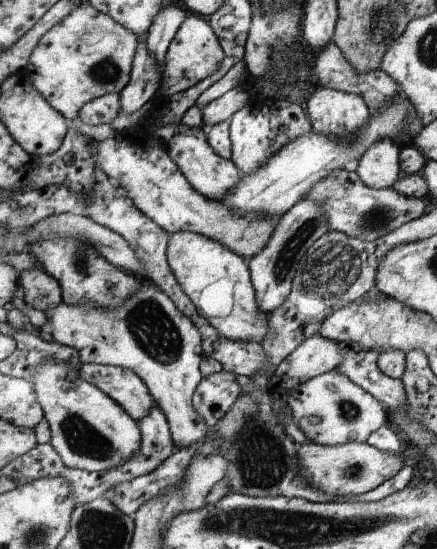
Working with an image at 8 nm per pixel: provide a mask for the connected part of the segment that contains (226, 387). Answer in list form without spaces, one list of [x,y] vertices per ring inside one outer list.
[[[225,370],[202,377],[193,398],[197,412],[211,428],[233,408],[241,396],[241,384],[235,373]]]

